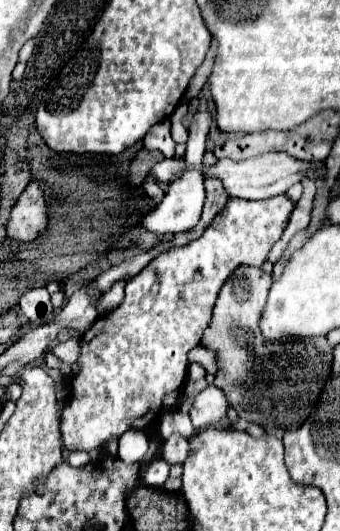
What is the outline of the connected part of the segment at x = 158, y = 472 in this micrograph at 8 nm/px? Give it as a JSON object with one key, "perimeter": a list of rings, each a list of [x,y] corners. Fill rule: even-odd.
{"perimeter":[[[154,459],[144,475],[144,481],[150,487],[162,487],[164,481],[168,479],[168,473],[170,473],[170,463],[164,459]]]}

